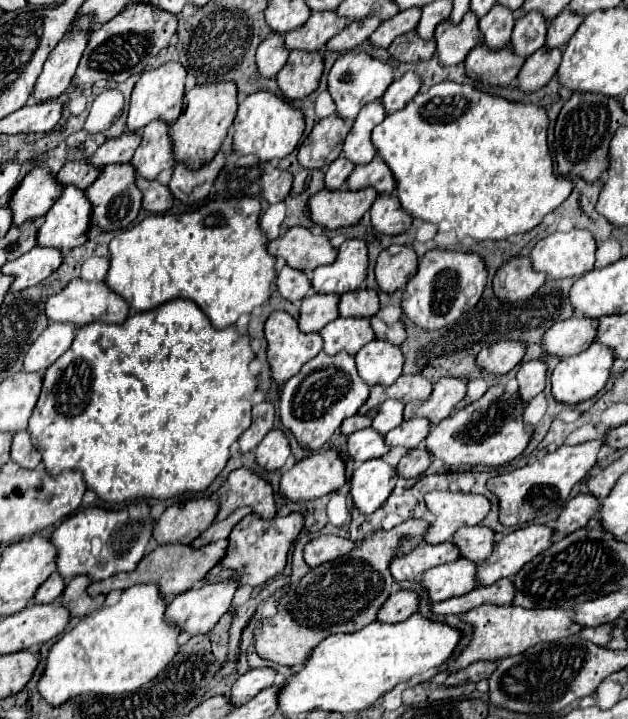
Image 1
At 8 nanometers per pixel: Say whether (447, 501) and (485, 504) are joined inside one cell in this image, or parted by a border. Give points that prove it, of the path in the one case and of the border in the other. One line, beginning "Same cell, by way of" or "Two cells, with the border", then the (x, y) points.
Same cell, by way of (466, 500)

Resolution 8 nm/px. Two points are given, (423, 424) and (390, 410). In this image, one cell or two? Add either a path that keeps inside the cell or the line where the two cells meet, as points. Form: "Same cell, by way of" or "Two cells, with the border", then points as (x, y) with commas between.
Two cells, with the border (385, 436), (387, 435), (387, 433), (389, 433), (389, 431), (396, 429), (401, 423), (403, 423), (404, 420)

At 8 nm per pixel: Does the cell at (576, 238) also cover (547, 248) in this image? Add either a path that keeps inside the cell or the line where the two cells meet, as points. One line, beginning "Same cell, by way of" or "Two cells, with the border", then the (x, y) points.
Same cell, by way of (565, 248)

